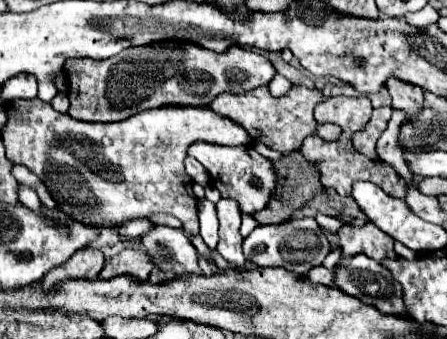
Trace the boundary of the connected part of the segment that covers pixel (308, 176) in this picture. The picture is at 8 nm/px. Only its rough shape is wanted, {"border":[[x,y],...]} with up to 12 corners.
{"border":[[298,152],[274,160],[276,192],[260,224],[290,220],[318,192],[316,166]]}

